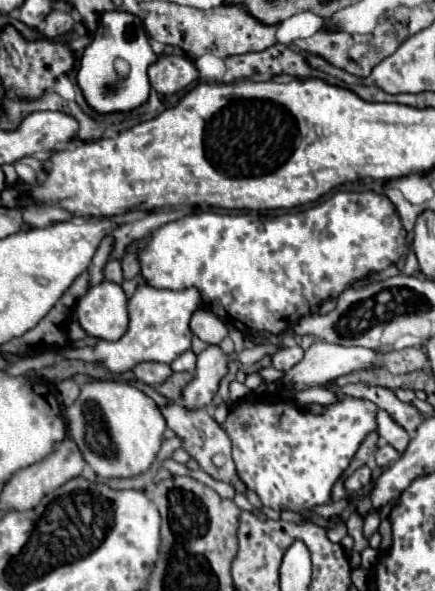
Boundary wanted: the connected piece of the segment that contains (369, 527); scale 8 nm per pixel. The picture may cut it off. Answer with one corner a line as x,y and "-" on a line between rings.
378,513
368,515
366,521
364,521
364,537
368,539
370,535
374,535
378,531
378,525
380,525
380,515

